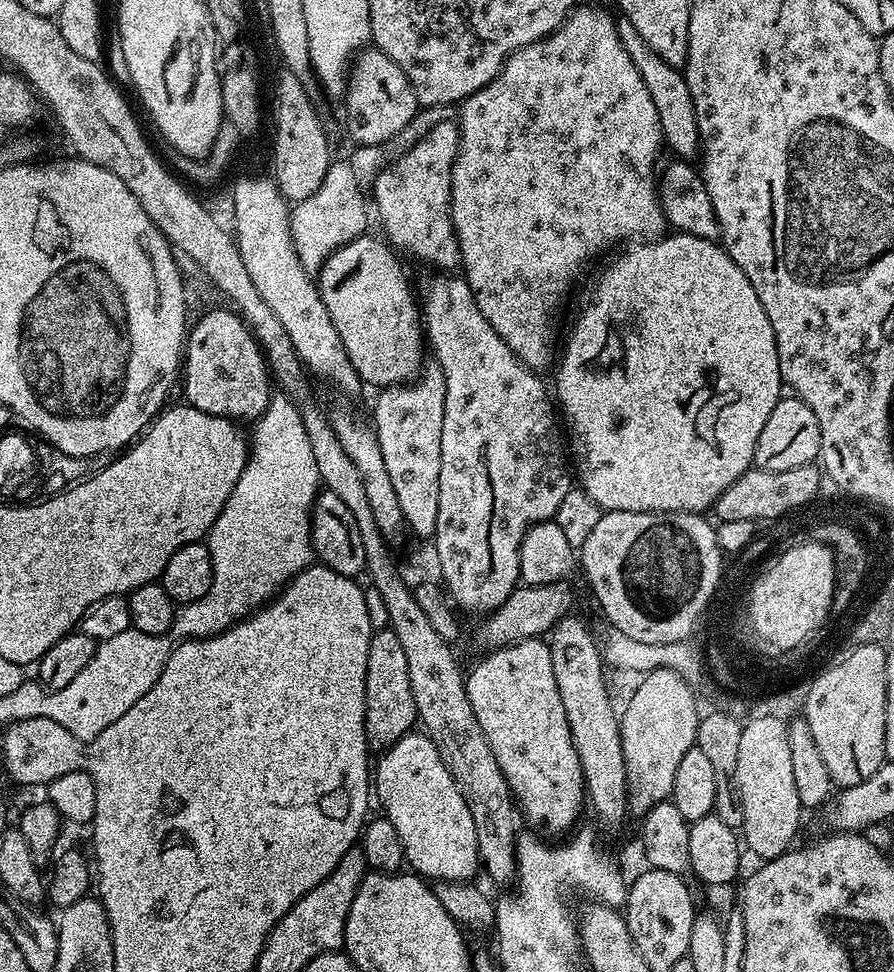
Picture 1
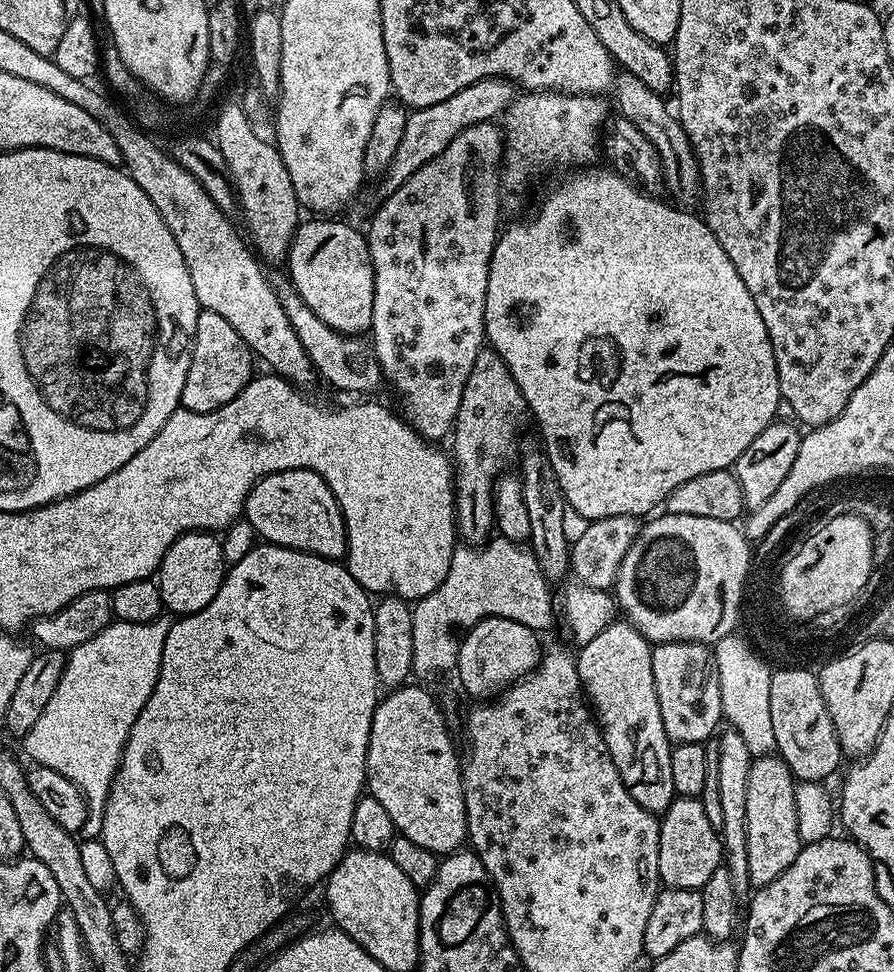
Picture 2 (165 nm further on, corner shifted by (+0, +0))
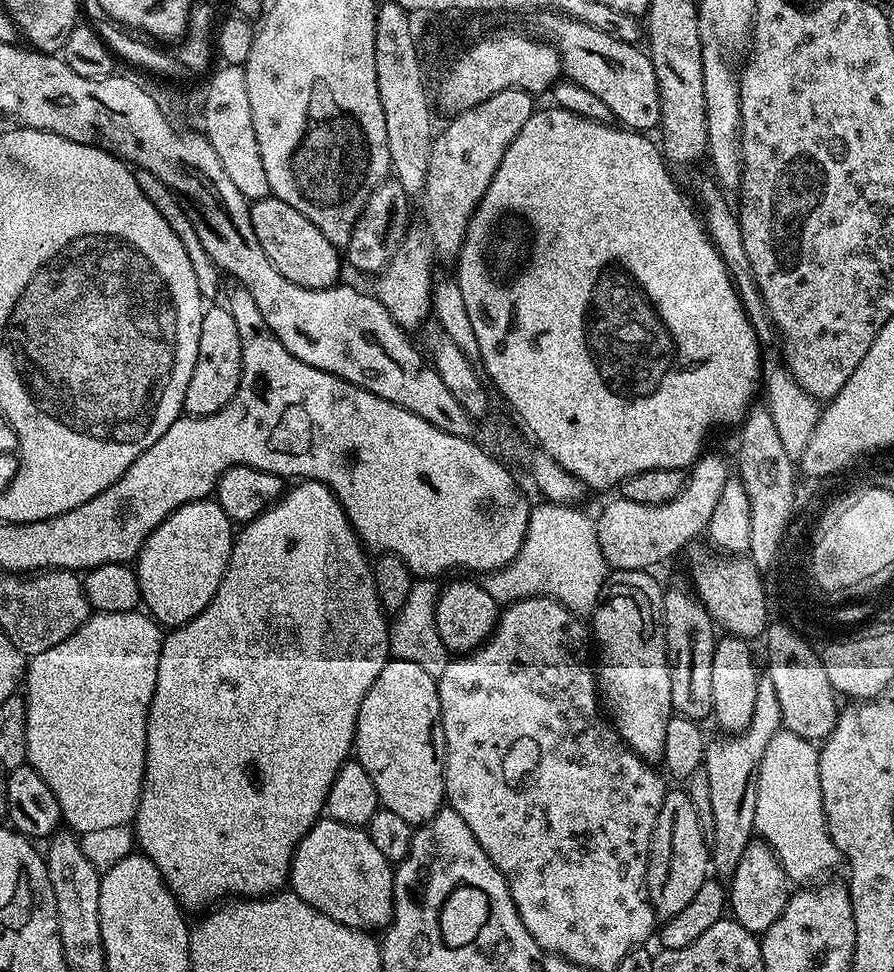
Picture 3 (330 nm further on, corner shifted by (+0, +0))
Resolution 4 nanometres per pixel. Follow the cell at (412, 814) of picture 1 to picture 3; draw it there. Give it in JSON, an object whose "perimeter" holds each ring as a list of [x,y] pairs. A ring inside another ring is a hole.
{"perimeter":[[[389,659],[382,674],[378,674],[378,678],[374,678],[374,686],[370,686],[370,690],[366,690],[366,698],[362,698],[362,706],[356,715],[355,760],[360,763],[362,770],[366,770],[366,774],[370,774],[370,782],[374,782],[374,790],[378,790],[381,805],[394,810],[394,814],[406,818],[406,822],[413,826],[425,824],[430,818],[434,818],[434,814],[438,814],[438,810],[445,807],[446,804],[444,799],[444,727],[440,721],[440,699],[436,682],[437,677],[426,674],[426,670],[422,670],[422,666],[418,666],[414,662]]]}

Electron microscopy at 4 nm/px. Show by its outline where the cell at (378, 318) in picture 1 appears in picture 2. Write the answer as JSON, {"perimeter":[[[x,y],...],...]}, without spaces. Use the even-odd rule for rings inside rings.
{"perimeter":[[[336,218],[308,219],[297,227],[288,247],[287,279],[302,302],[306,302],[326,326],[349,334],[367,333],[372,326],[374,270],[365,233],[340,220],[332,220]]]}

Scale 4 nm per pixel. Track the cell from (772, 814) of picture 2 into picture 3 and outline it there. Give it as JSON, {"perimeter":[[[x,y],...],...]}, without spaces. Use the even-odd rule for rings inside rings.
{"perimeter":[[[763,842],[748,844],[738,862],[736,873],[730,877],[728,902],[731,919],[737,920],[746,930],[763,934],[770,926],[774,926],[774,922],[778,922],[782,910],[788,905],[789,895],[788,875],[771,846]]]}

